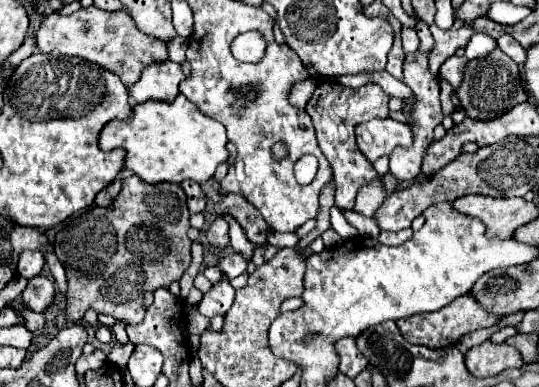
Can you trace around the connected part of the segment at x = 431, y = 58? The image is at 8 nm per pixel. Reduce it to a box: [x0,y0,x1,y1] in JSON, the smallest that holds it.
[426,17,476,75]

